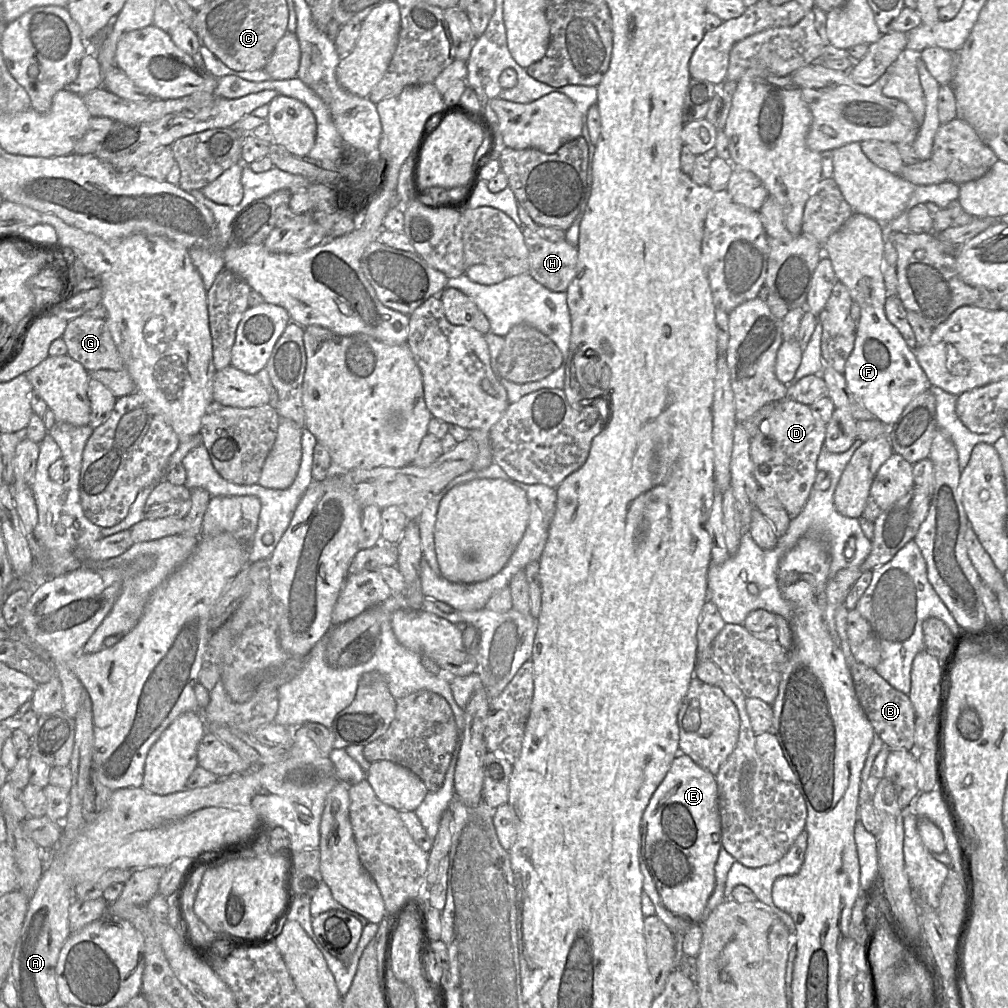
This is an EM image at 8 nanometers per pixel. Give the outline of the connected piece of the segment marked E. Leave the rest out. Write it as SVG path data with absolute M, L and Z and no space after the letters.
M675 752L674 760L671 767L667 772L665 778L653 793L641 820L641 842L639 850L639 864L640 870L643 876L643 890L648 894L651 899L656 915L662 920L662 922L673 932L674 935L683 936L688 929L695 924L702 924L702 913L707 905L707 902L715 887L715 872L714 867L718 858L721 845L721 822L718 811L717 801L717 785L715 776L709 771L698 766L687 755L677 756Z

